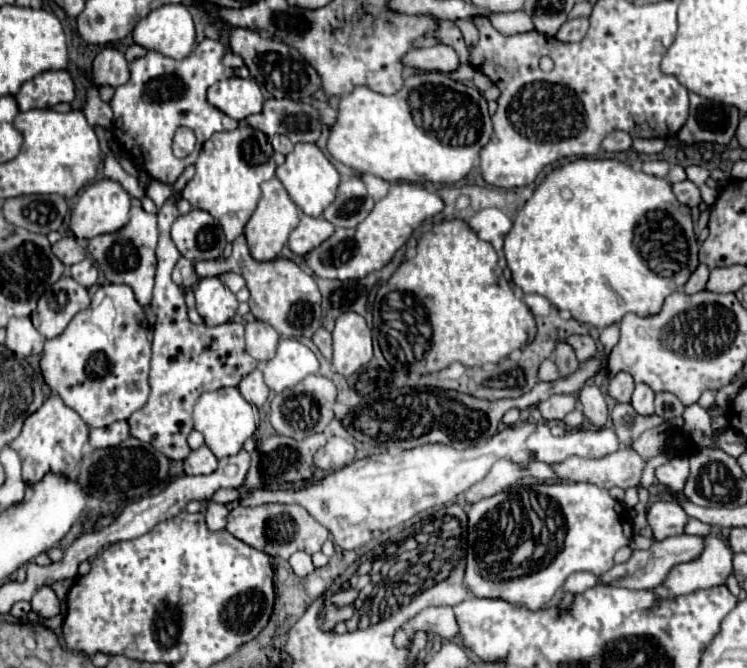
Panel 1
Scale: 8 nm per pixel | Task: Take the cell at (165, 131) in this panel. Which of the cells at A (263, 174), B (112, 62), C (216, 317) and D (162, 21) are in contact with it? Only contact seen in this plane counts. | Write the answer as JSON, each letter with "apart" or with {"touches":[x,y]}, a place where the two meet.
{"A":{"touches":[212,135]},"B":{"touches":[128,79]},"C":"apart","D":{"touches":[172,57]}}

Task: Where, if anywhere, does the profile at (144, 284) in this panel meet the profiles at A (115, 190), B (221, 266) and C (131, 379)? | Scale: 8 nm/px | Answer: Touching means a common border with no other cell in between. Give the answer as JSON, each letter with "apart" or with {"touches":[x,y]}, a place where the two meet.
{"A":{"touches":[119,228]},"B":"apart","C":{"touches":[129,287]}}

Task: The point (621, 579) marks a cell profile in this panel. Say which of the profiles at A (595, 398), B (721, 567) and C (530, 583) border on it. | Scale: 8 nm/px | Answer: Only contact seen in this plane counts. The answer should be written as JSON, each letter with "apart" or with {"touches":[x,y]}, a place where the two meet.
{"A":"apart","B":{"touches":[680,563]},"C":{"touches":[607,570]}}

